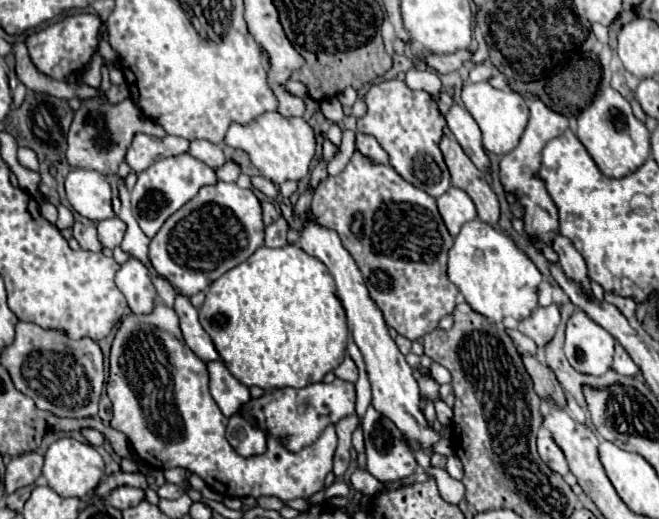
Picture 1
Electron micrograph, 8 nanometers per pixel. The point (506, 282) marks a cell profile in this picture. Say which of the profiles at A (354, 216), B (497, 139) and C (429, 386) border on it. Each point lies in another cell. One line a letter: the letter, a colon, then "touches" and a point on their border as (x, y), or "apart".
A: touches (446, 270)
B: apart
C: apart

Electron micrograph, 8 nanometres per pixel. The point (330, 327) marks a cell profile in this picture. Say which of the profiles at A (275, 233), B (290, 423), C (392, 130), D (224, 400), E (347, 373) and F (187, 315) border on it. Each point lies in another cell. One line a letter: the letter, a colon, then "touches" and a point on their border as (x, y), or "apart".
A: touches (275, 247)
B: touches (291, 386)
C: apart
D: touches (232, 374)
E: touches (340, 363)
F: touches (207, 334)

